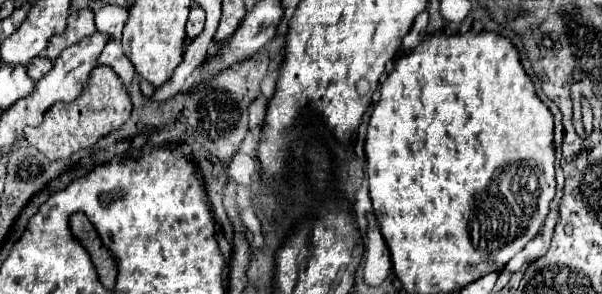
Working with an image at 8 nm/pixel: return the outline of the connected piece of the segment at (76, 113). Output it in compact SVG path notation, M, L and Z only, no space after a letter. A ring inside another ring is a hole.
M97 66L91 72L91 80L85 90L73 102L55 104L43 120L43 126L27 128L25 140L43 152L51 160L69 158L73 152L91 148L99 138L107 136L111 130L121 128L131 116L131 98L121 78L109 66Z

